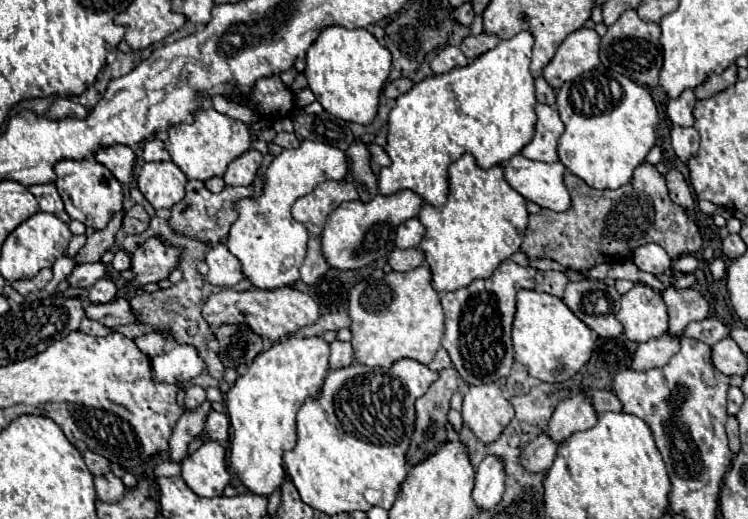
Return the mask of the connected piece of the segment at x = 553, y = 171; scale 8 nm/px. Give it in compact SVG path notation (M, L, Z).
M522 154L512 156L504 164L508 184L520 192L526 200L550 208L554 212L566 212L572 206L570 194L564 186L566 168L562 162L536 162Z

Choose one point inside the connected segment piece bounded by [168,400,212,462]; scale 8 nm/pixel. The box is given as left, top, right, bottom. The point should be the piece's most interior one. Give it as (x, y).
(191, 424)

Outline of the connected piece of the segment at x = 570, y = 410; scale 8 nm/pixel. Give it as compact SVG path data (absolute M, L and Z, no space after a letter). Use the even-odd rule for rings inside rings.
M580 390L564 398L556 406L546 434L556 442L564 442L574 432L596 426L596 420L598 420L598 412L594 410L590 396L586 394L586 390Z

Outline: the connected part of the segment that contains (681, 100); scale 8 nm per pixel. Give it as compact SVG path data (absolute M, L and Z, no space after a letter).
M684 90L678 98L670 98L668 100L668 118L672 120L672 124L678 126L692 126L694 124L694 110L696 104L696 96L692 90Z

